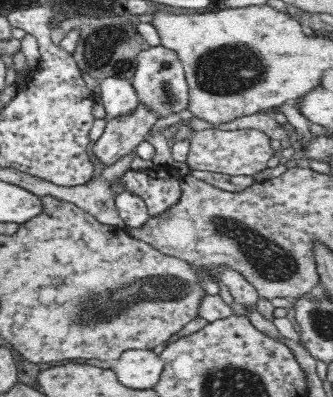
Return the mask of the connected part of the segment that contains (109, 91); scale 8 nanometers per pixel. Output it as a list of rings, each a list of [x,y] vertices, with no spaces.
[[[105,77],[98,82],[100,97],[102,97],[106,109],[106,118],[129,113],[135,109],[135,105],[140,101],[132,80]]]

